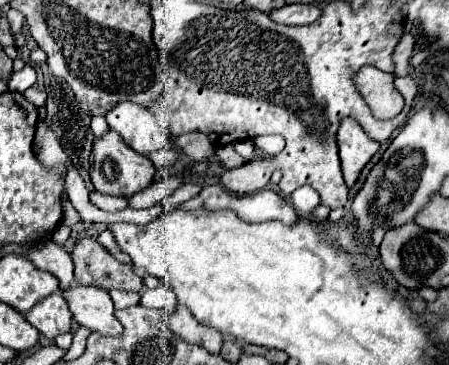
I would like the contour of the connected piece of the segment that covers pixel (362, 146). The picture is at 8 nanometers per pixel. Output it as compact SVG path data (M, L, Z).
M345 118L337 132L337 144L339 144L339 158L341 158L345 184L353 188L365 164L379 150L379 142L371 140L363 132L359 122L355 122L353 118Z

